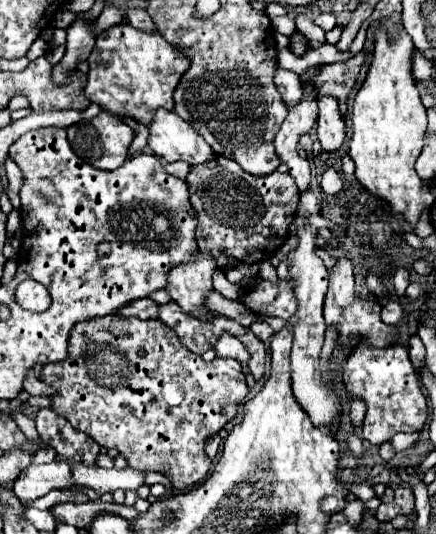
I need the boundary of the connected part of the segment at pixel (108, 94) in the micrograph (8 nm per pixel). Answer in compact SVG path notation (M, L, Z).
M118 24L98 34L88 64L90 72L86 98L108 114L114 114L122 120L132 118L144 126L150 126L158 108L174 108L172 94L182 74L190 68L190 60L172 44L168 44L158 32L140 32L130 24Z

